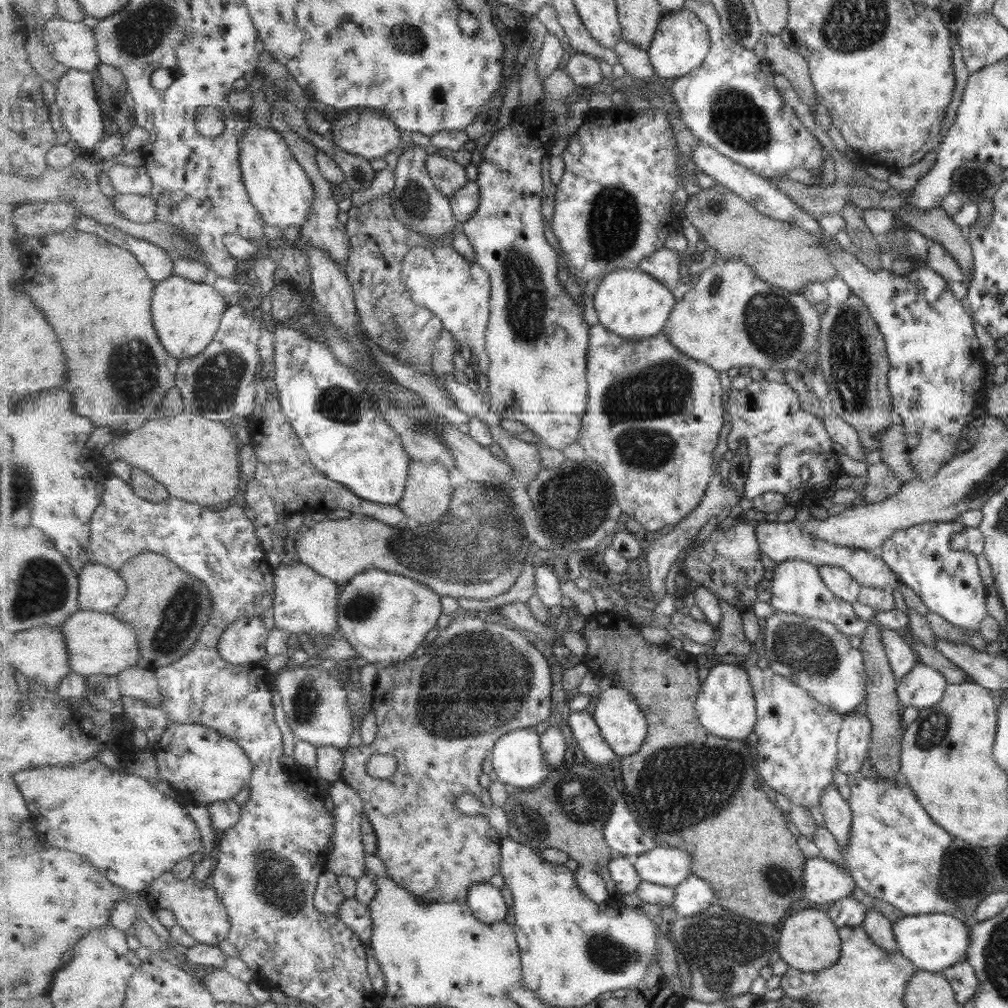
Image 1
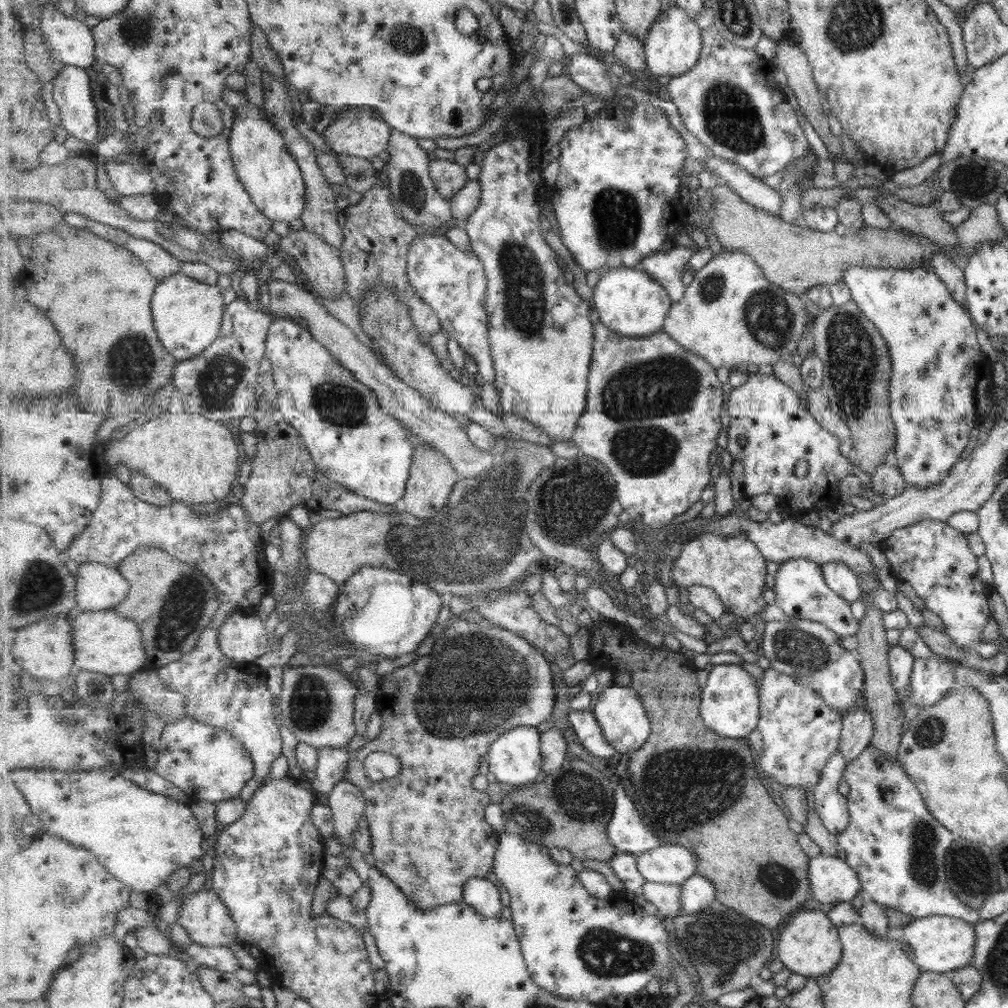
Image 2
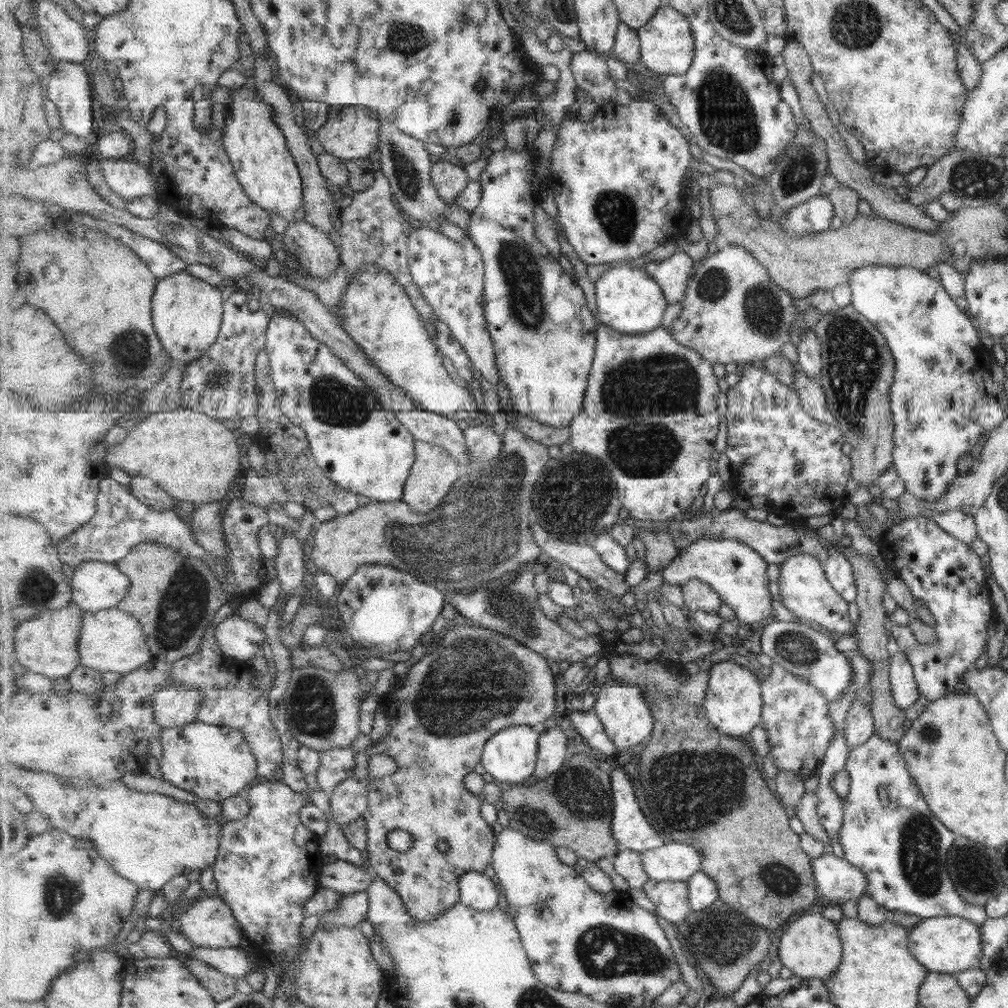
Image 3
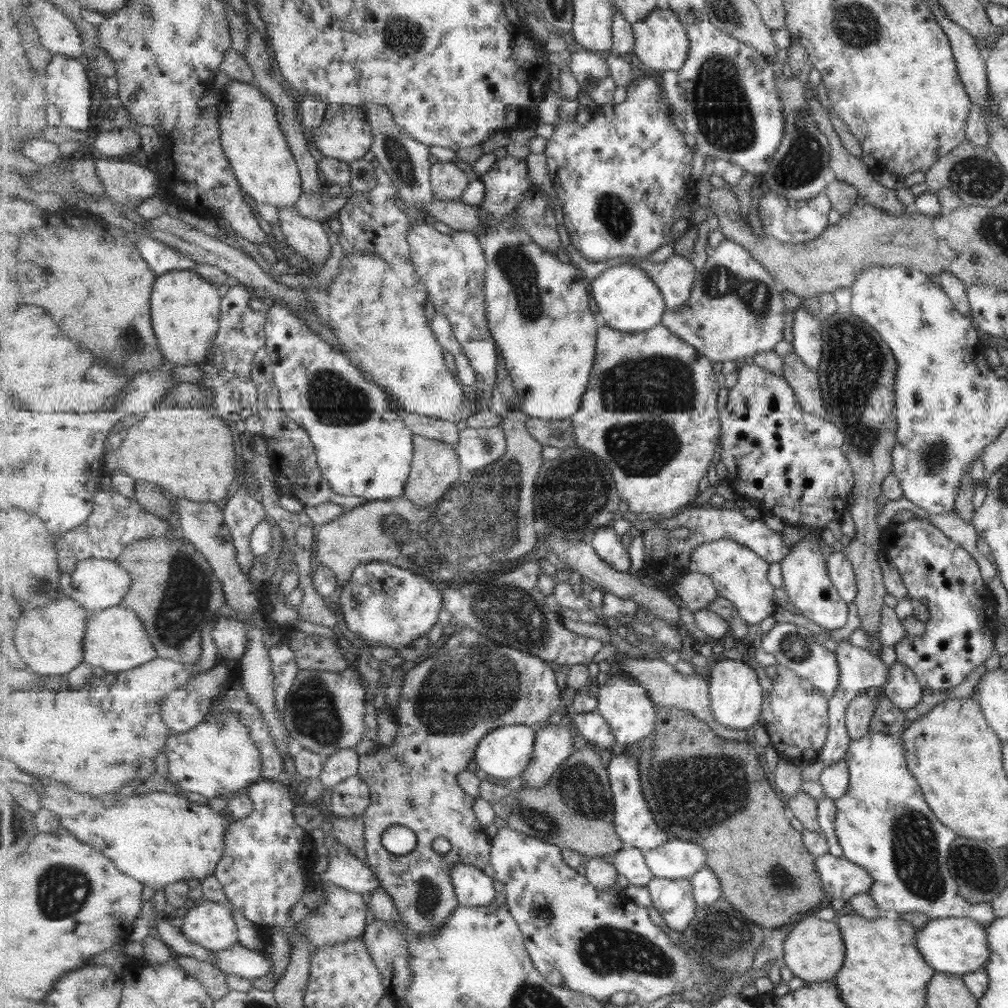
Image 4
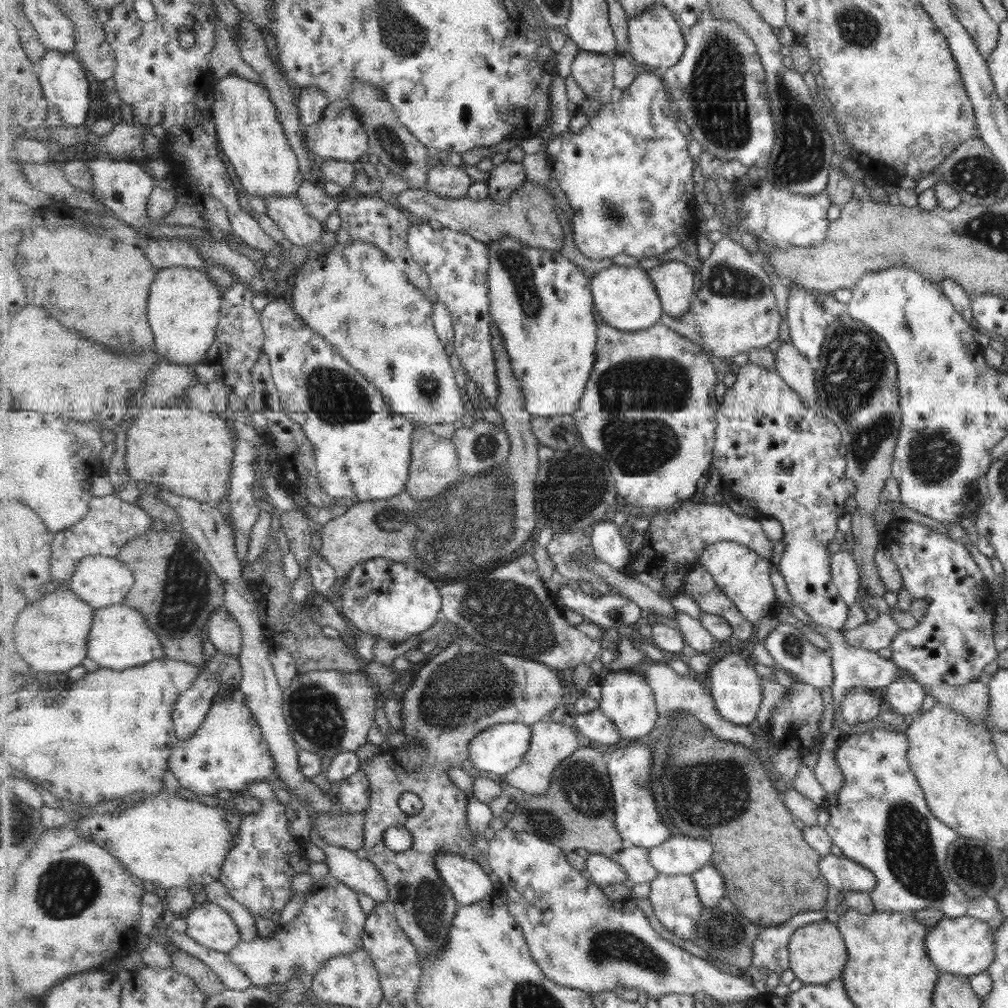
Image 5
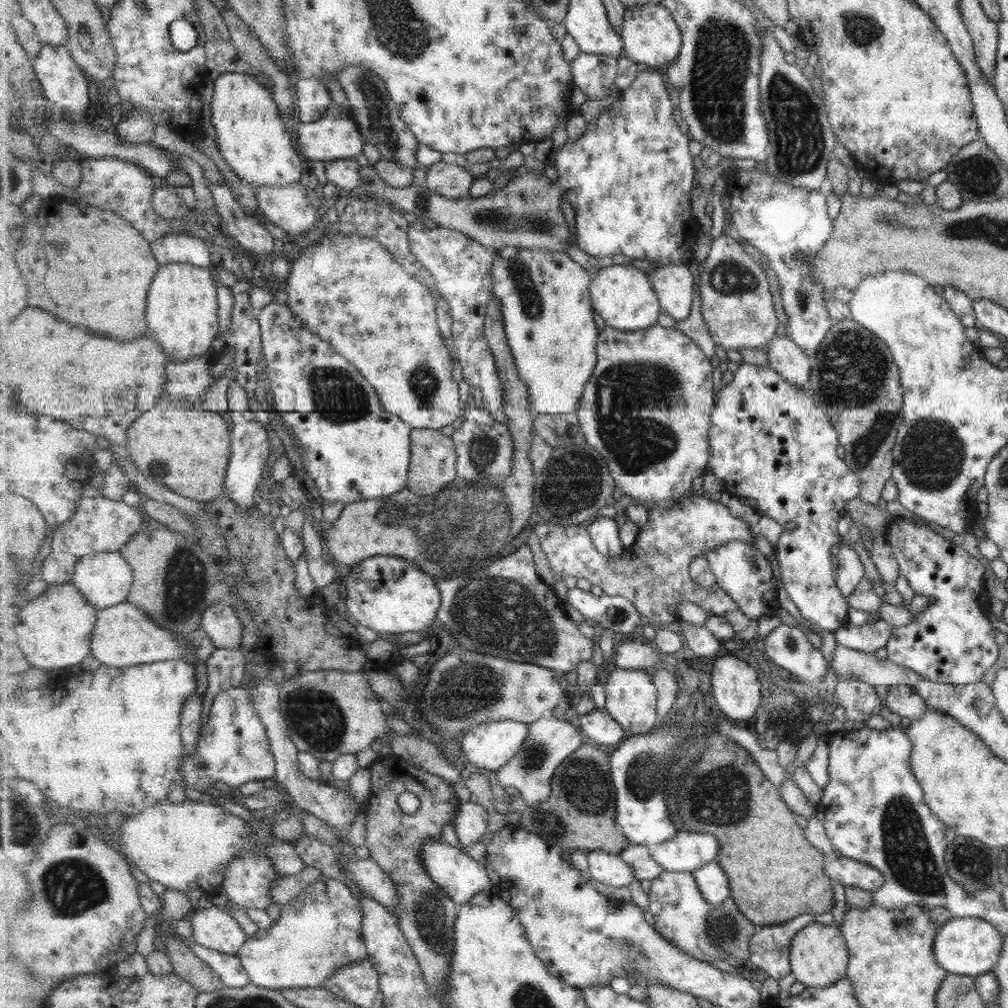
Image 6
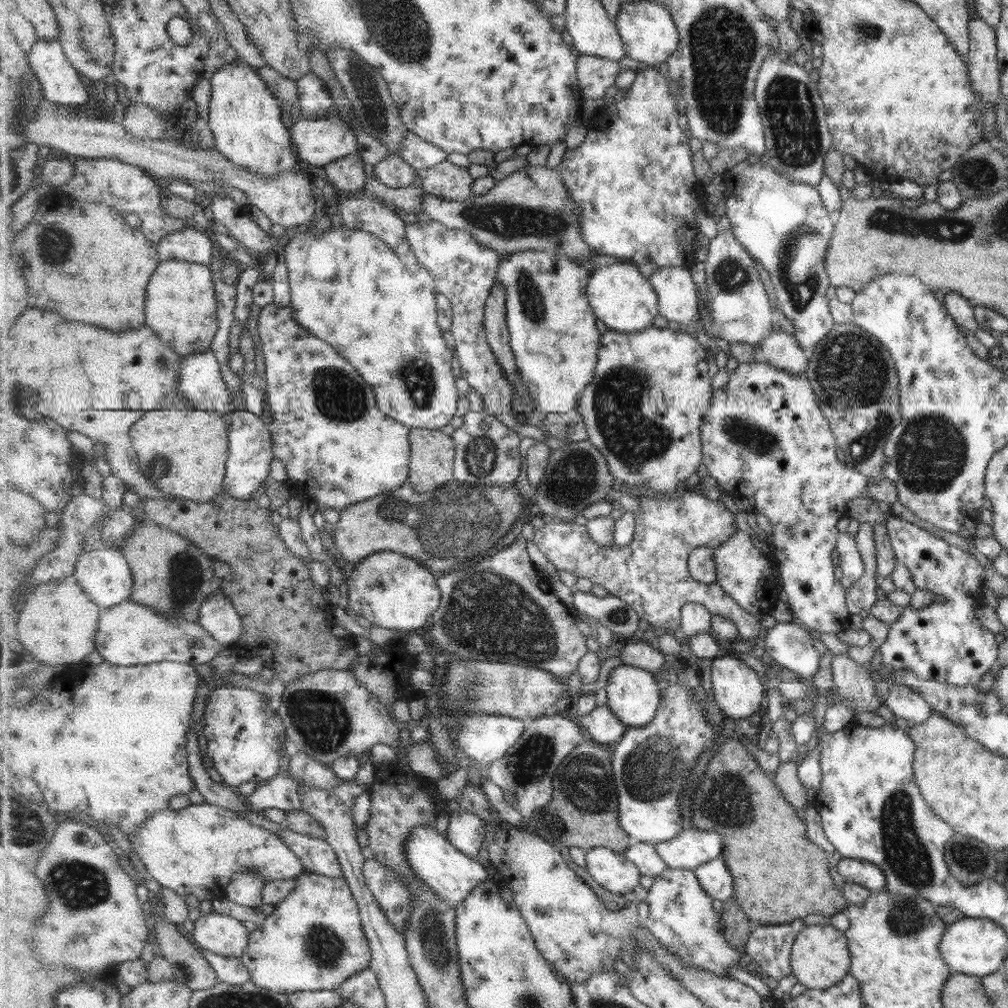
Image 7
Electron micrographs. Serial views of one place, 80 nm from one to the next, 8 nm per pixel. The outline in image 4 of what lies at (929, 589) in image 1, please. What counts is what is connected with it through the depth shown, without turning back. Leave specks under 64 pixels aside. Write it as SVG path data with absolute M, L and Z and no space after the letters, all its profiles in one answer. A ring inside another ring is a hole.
M923 518L890 523L882 528L880 542L880 551L898 570L907 596L910 599L924 600L929 611L929 618L924 622L923 634L907 634L893 645L895 660L914 674L923 693L948 692L952 686L963 682L973 668L977 668L979 664L983 665L992 650L993 637L989 630L989 616L995 611L995 605L990 590L985 586L974 558Z

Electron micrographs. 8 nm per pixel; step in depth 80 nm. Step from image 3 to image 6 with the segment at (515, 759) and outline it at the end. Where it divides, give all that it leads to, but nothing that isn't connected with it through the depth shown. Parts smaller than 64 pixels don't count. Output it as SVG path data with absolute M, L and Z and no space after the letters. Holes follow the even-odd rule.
M526 722L481 723L467 730L463 738L465 757L473 765L496 773L522 752L529 734L530 726Z

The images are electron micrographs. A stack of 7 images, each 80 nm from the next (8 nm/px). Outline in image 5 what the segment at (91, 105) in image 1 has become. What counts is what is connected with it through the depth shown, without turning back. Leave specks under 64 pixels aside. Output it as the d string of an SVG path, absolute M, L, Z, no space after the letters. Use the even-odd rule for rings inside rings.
M48 50L37 67L40 69L39 78L44 94L51 106L55 106L59 110L63 124L83 126L87 122L87 116L89 116L91 98L89 98L87 70L82 62L78 61L75 55Z

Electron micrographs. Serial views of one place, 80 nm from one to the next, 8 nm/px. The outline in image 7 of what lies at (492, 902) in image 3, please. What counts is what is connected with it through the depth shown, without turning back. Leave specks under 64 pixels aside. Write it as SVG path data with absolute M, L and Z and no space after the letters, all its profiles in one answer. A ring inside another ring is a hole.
M415 827L406 842L406 856L417 877L423 879L441 898L456 906L480 883L487 880L487 870L477 860L461 852L433 827Z

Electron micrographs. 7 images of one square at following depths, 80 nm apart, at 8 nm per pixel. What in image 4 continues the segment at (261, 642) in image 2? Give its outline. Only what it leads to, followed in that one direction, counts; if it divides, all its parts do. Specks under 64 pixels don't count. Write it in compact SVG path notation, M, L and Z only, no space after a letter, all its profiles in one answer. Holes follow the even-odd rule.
M219 617L212 628L212 638L223 659L239 660L250 644L245 623L234 617Z

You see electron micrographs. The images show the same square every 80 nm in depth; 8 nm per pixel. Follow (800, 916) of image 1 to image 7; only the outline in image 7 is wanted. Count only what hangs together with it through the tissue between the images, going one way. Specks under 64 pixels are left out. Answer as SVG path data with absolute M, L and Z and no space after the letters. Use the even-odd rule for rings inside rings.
M805 925L791 945L791 972L807 989L827 989L841 981L849 972L850 951L844 932L831 925Z

